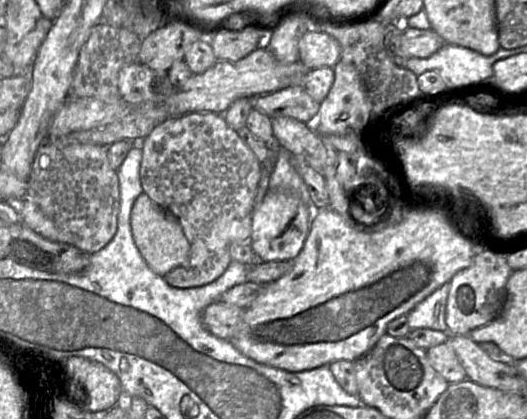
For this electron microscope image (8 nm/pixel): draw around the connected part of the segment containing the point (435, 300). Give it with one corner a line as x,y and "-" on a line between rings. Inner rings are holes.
449,282
443,284
407,314
410,330
428,328
448,332
445,315
449,288

